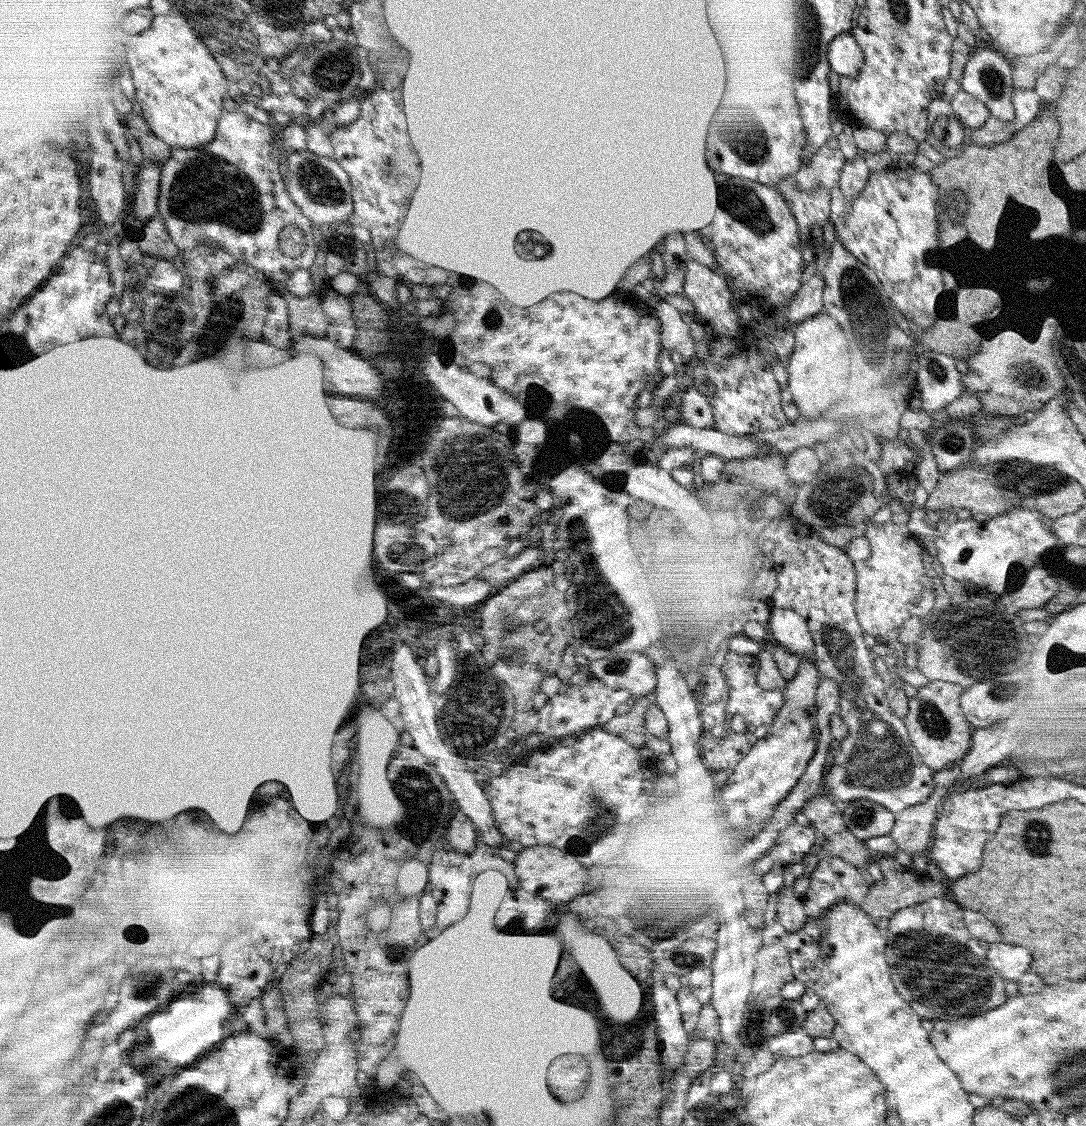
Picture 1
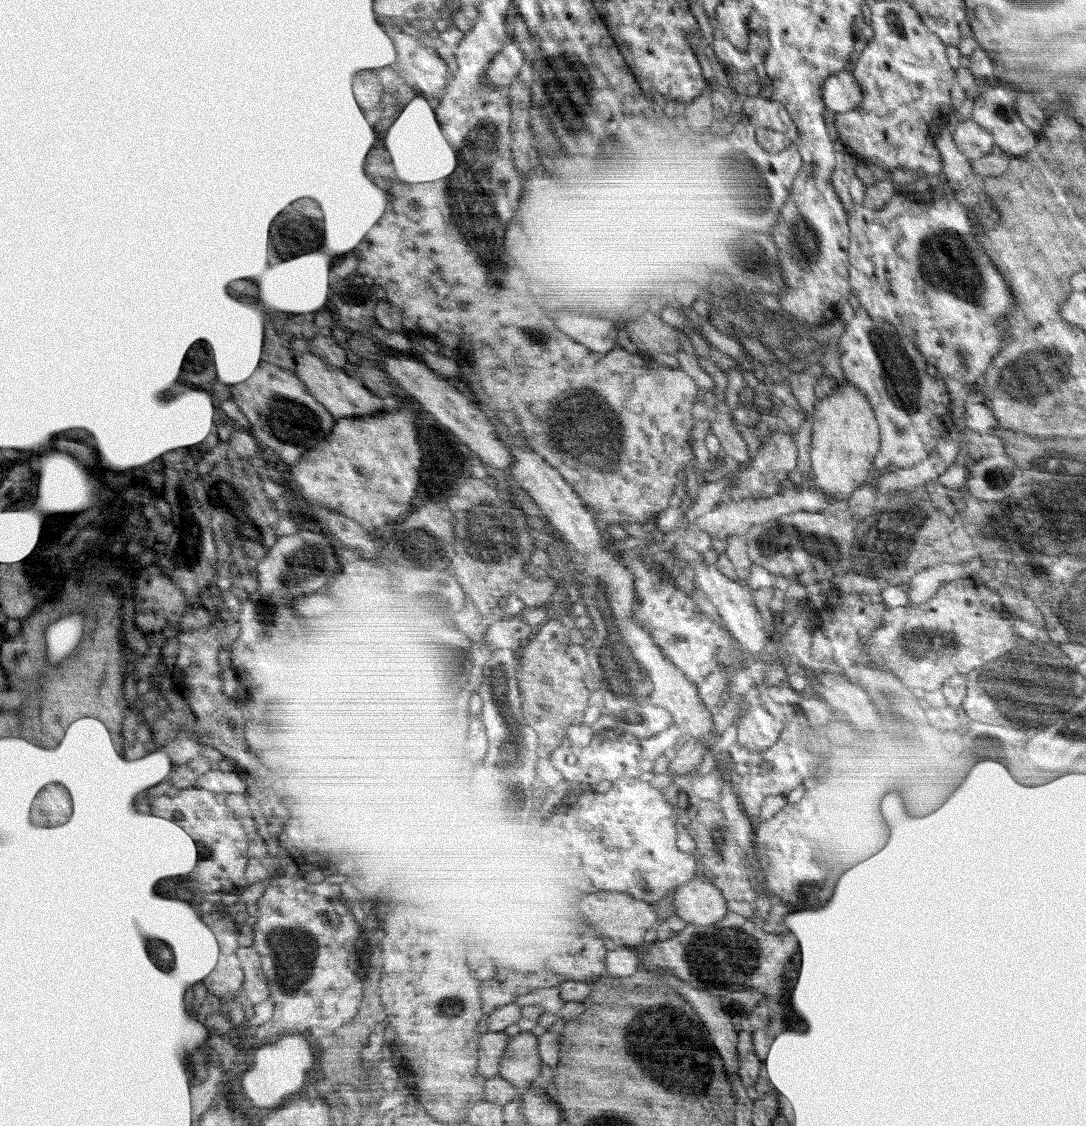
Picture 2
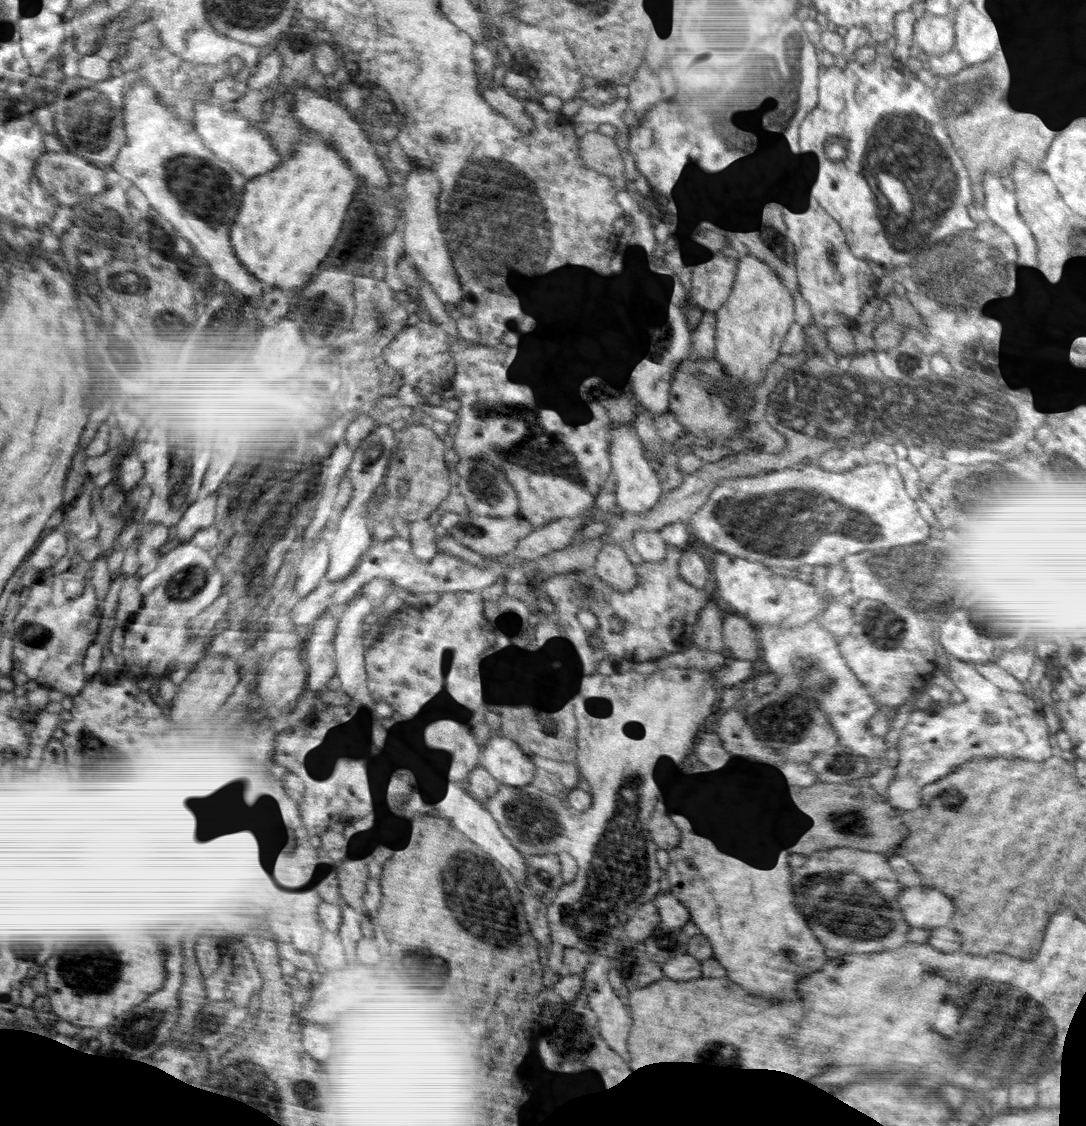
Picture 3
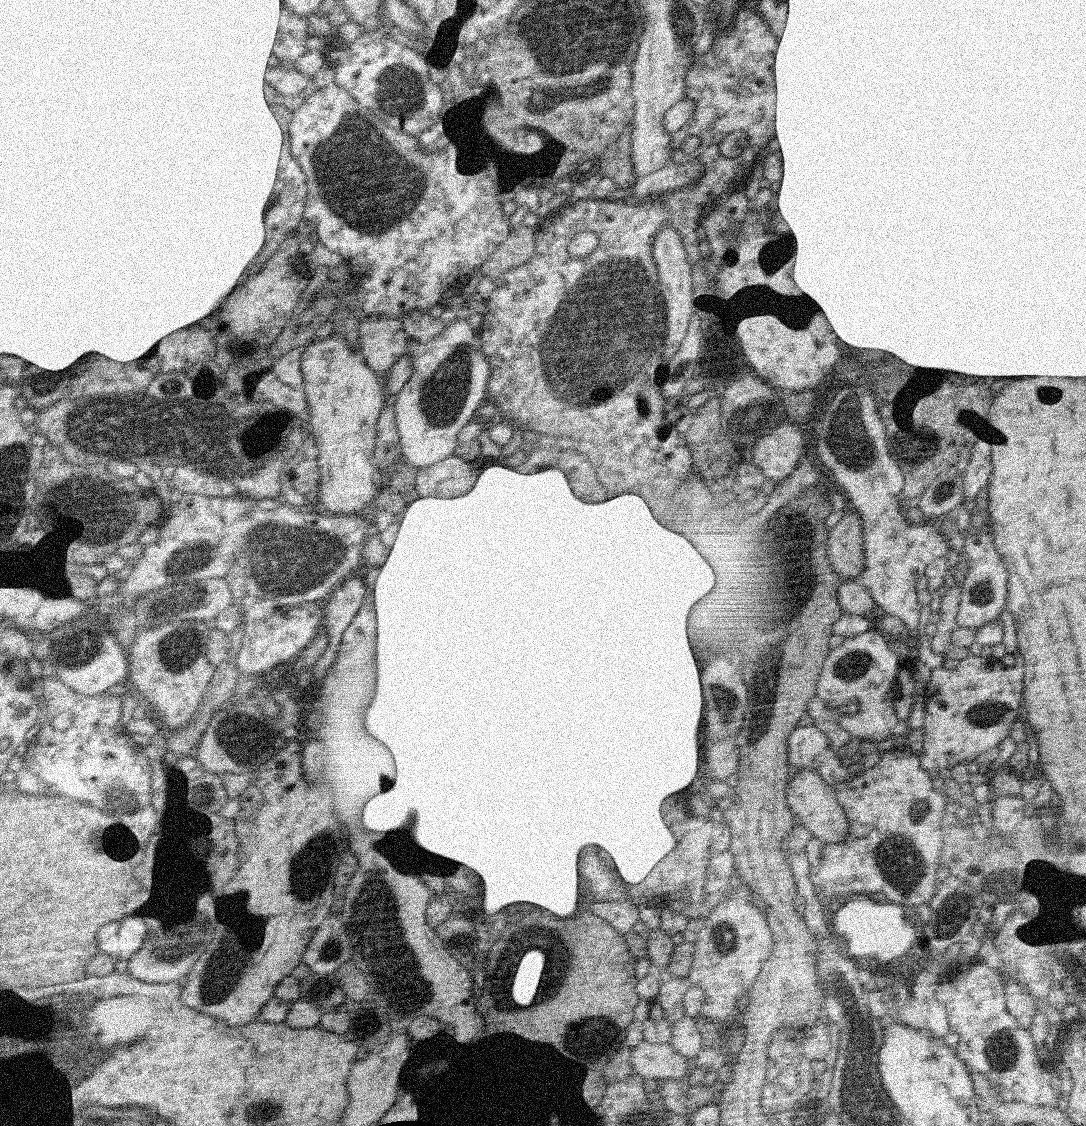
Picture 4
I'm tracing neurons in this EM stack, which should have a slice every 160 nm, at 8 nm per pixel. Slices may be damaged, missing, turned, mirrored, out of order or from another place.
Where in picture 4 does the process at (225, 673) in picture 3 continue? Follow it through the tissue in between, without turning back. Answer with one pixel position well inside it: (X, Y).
(812, 801)

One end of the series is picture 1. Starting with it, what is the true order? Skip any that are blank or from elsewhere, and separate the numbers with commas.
1, 2, 3, 4

